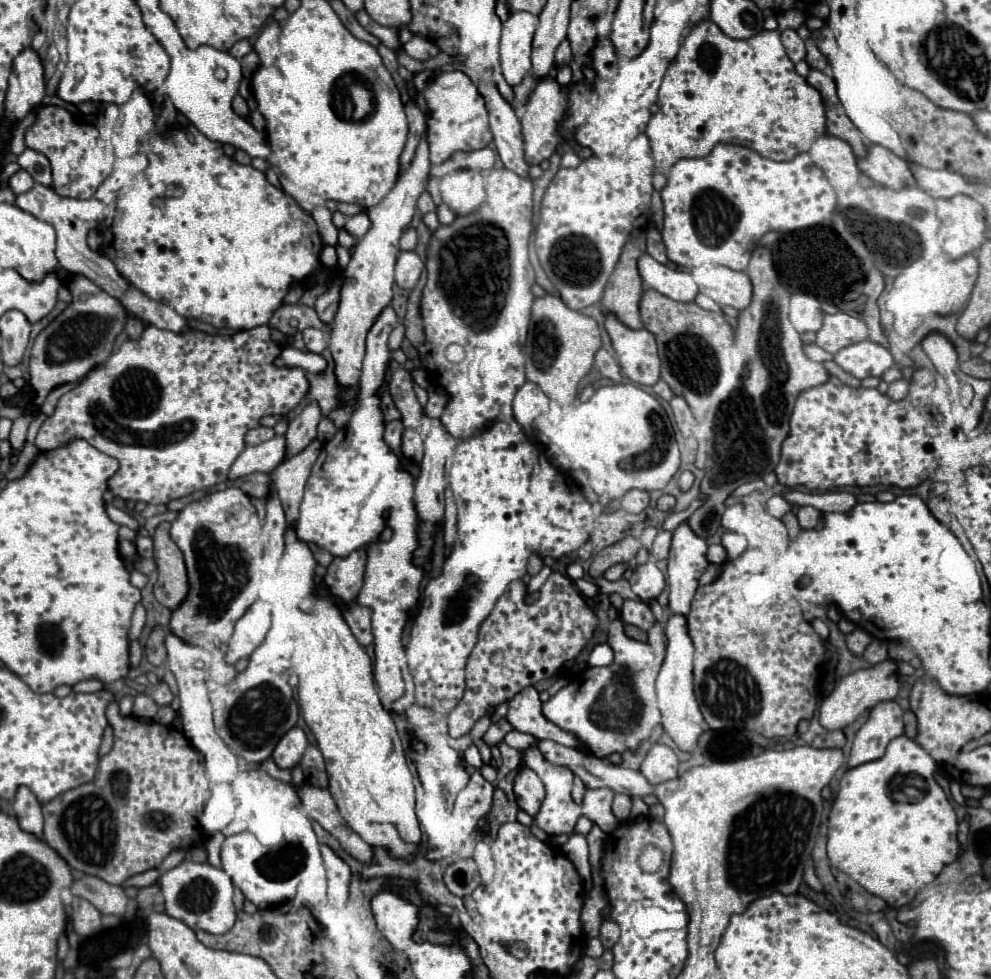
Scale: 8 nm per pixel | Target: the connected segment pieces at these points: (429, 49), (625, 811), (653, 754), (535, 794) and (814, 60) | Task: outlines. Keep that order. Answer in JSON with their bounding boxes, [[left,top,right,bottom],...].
[[403,36,439,62],[611,794,631,822],[641,742,679,782],[513,764,545,816],[805,38,827,70]]

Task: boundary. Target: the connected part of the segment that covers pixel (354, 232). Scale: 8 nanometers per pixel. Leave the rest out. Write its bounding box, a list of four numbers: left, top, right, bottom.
[343,214,371,238]

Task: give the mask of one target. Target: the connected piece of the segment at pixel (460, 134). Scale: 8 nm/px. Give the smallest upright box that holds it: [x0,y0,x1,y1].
[423,70,491,164]

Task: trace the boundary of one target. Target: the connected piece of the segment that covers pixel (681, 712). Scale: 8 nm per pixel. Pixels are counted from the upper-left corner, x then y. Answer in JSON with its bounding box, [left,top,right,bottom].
[657,612,703,752]

